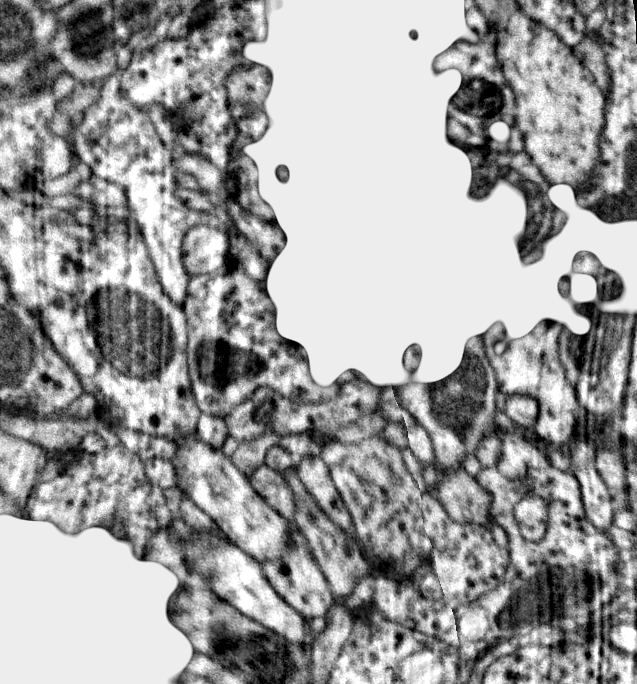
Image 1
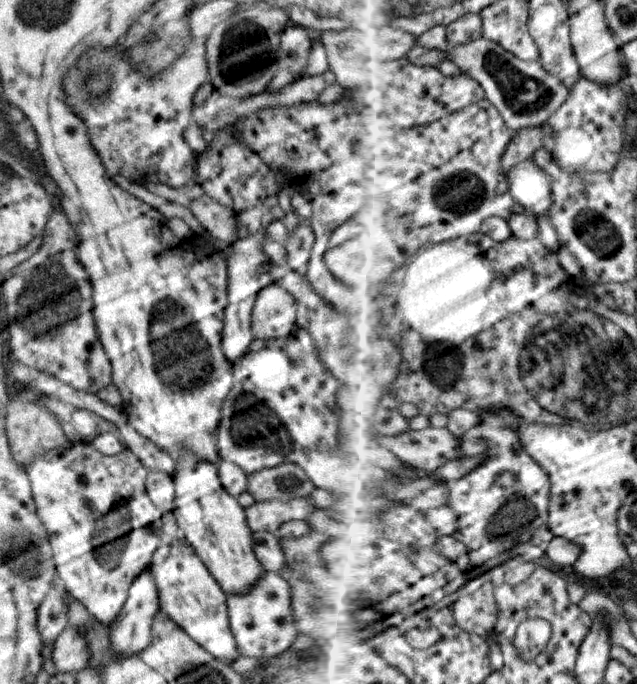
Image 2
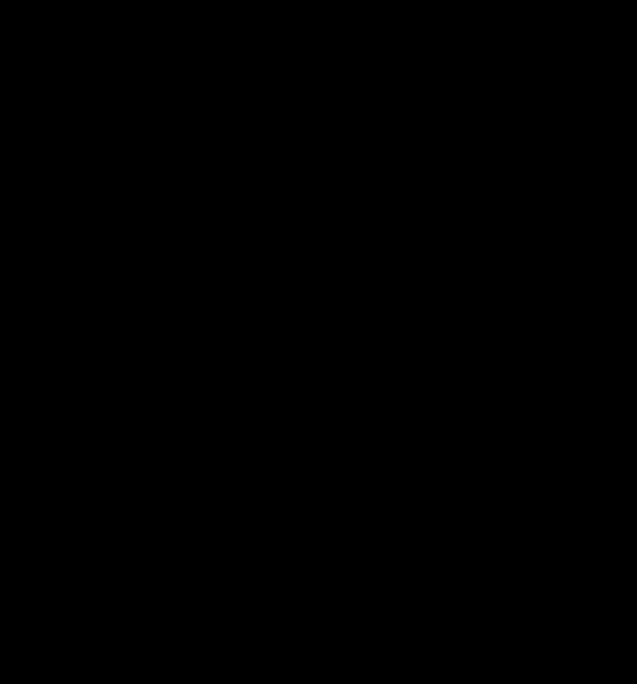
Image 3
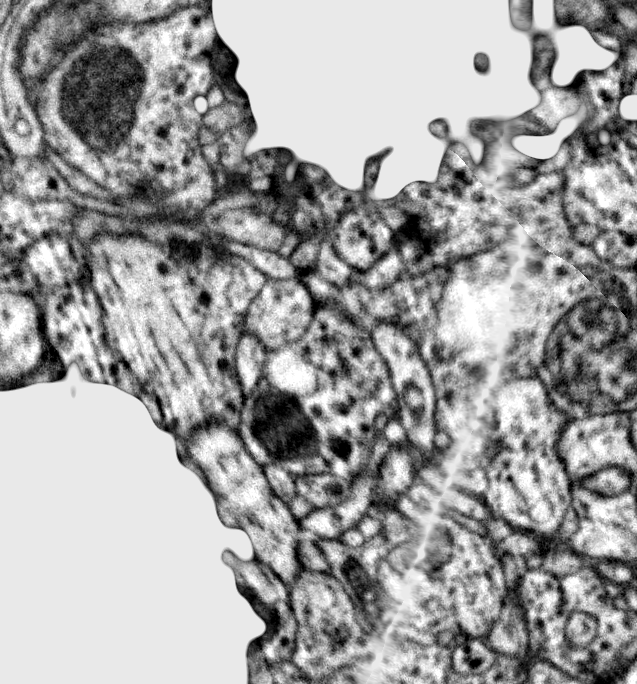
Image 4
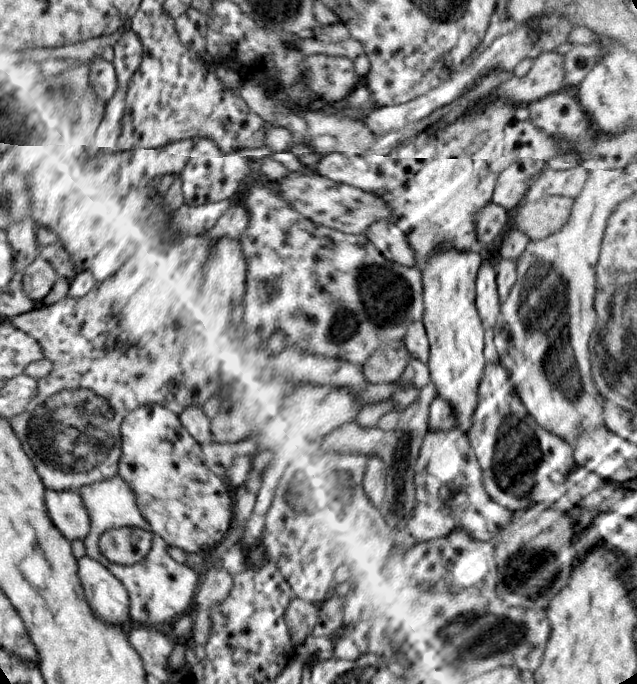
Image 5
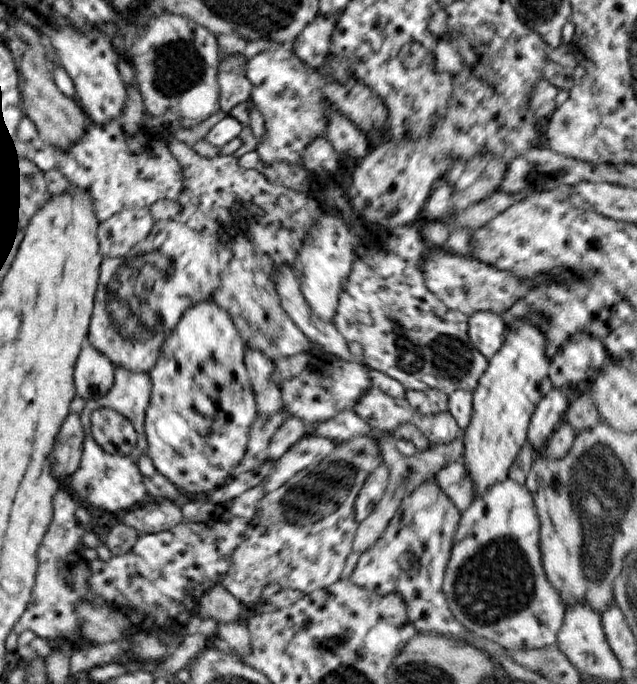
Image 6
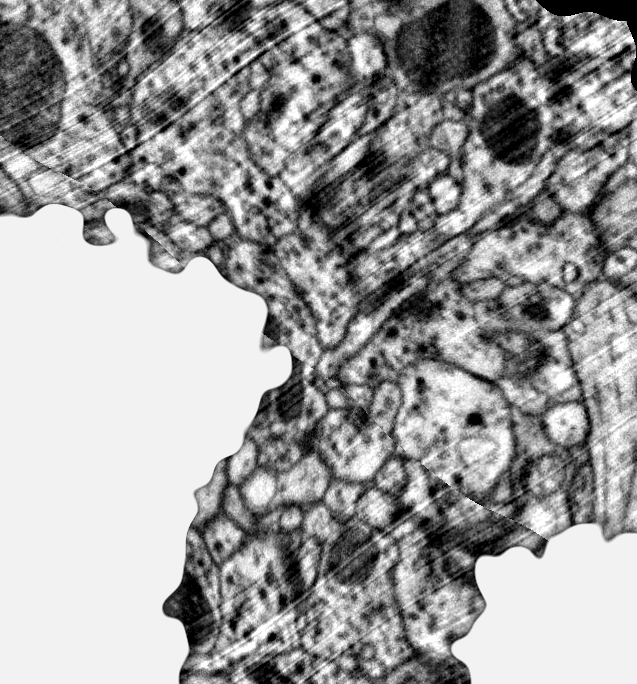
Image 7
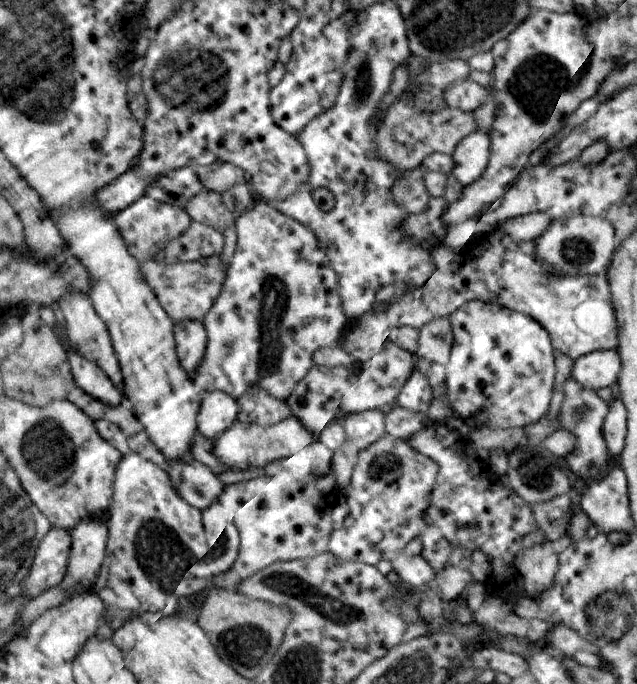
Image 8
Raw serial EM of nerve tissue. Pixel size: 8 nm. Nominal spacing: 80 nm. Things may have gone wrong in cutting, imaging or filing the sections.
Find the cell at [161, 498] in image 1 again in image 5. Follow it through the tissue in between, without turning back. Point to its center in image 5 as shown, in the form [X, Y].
[540, 342]

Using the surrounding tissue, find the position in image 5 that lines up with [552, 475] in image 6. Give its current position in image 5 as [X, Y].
[511, 314]

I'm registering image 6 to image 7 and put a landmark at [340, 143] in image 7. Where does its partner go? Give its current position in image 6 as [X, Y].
[346, 96]

